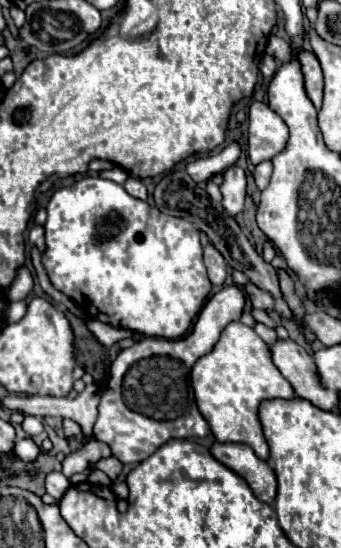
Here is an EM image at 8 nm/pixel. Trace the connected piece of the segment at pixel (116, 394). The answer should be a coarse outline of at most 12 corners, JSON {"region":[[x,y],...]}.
{"region":[[224,286],[184,338],[144,338],[112,362],[94,438],[122,464],[204,438],[190,370],[240,320]]}

